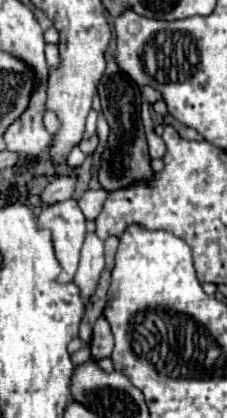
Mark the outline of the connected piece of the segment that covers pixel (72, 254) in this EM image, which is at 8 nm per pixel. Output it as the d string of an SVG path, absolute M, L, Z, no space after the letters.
M74 199L50 205L42 209L38 217L40 227L48 227L52 231L56 259L62 265L62 273L58 275L60 283L68 283L76 275L80 249L82 249L84 235L86 235L84 221L86 219Z

